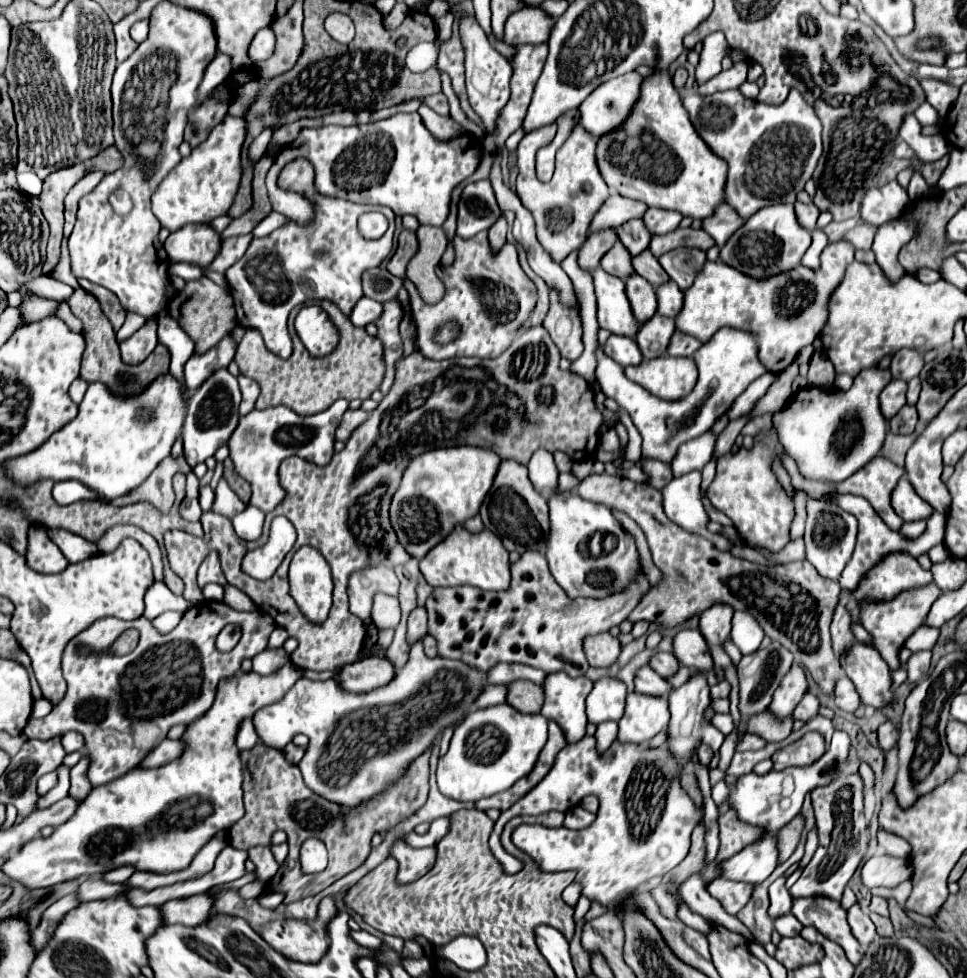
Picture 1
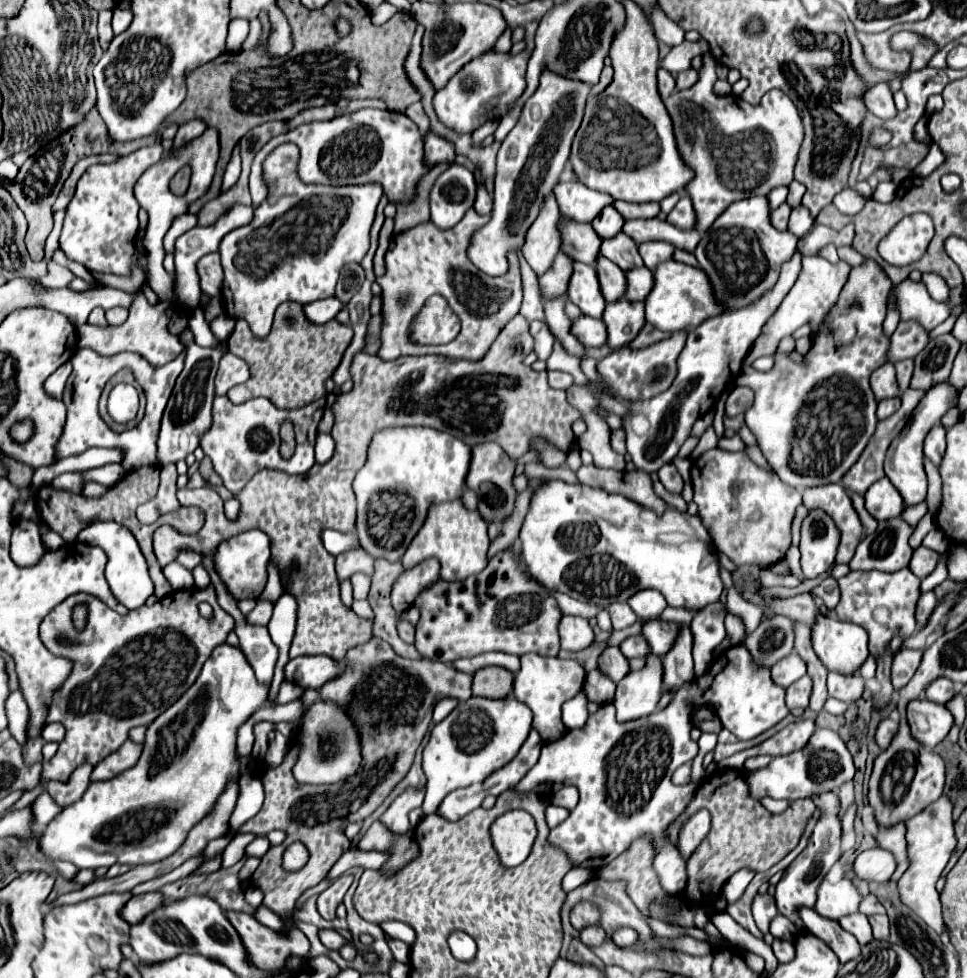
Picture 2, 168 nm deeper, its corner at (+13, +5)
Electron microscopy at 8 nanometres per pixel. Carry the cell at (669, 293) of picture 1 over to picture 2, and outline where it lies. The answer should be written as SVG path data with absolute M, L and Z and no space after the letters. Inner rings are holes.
M635 267L625 271L627 277L627 301L643 301L649 295L649 289L653 287L653 273L647 267Z

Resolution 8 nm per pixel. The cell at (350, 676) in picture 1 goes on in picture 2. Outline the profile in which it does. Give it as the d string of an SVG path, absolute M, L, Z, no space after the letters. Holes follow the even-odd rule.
M325 655L295 657L285 665L285 681L293 681L303 689L319 689L323 683L345 671L345 663L337 663Z

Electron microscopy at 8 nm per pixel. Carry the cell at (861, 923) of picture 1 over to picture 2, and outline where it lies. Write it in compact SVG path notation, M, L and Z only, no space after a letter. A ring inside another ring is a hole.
M853 913L849 917L843 917L839 921L839 925L845 931L849 931L851 935L855 935L857 941L859 941L859 945L867 945L873 939L871 937L871 925L869 925L869 921L867 921L867 917L863 913Z

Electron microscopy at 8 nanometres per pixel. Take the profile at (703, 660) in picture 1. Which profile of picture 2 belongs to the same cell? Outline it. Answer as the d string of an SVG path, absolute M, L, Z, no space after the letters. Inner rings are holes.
M649 619L641 627L641 635L649 643L651 653L657 653L659 657L663 657L669 651L669 645L673 645L673 637L677 635L677 623Z

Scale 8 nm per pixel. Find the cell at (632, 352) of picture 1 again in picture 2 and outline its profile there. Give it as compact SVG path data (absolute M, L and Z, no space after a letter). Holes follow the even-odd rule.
M581 315L571 321L571 335L575 335L587 347L605 345L605 325L601 319Z

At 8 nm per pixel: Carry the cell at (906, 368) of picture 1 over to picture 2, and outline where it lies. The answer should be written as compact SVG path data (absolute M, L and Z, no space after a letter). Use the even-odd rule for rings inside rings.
M899 321L895 333L891 335L889 361L915 357L929 343L929 333L917 321Z

